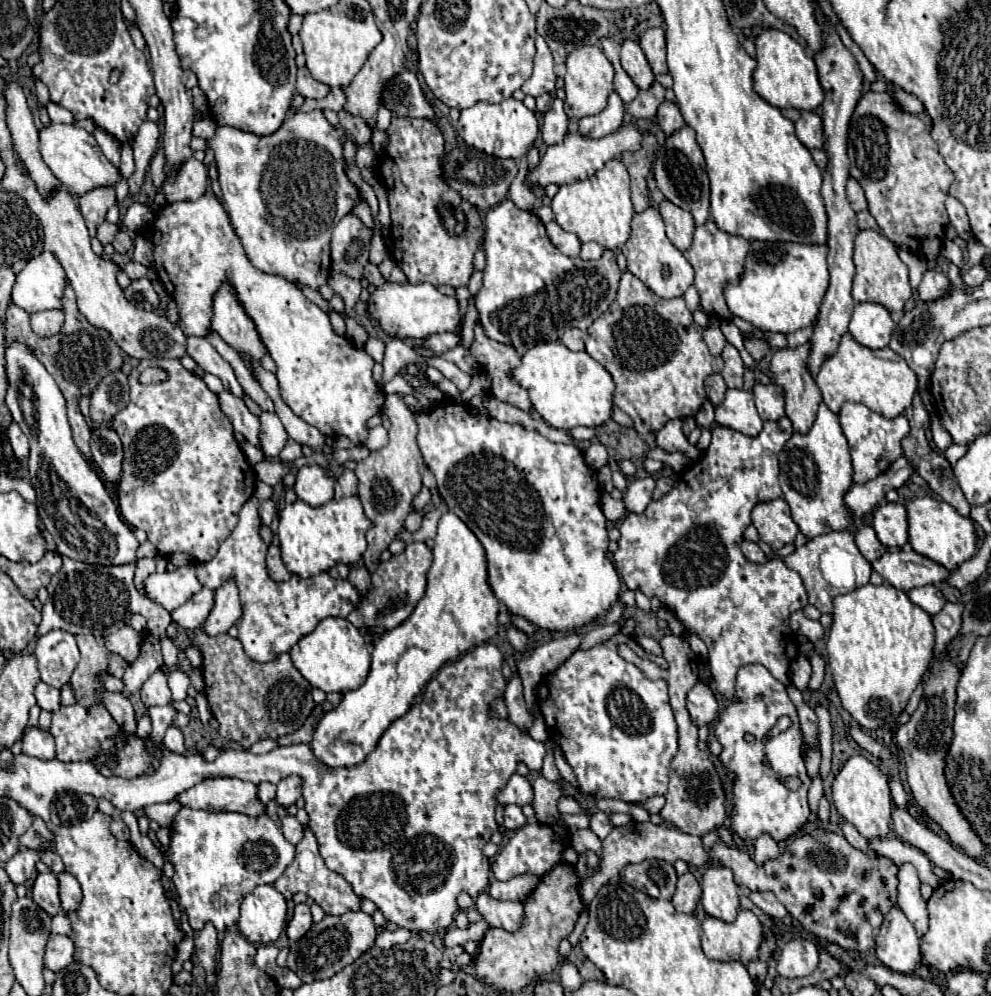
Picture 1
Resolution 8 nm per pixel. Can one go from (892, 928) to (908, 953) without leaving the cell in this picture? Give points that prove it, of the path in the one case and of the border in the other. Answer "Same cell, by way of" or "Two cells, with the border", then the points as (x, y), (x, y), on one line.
Same cell, by way of (904, 940)

